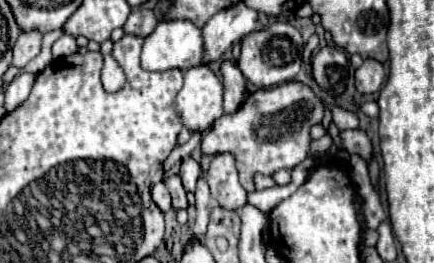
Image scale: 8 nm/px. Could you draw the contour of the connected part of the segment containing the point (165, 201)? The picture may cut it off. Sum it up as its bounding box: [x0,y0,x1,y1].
[153,181,171,213]

